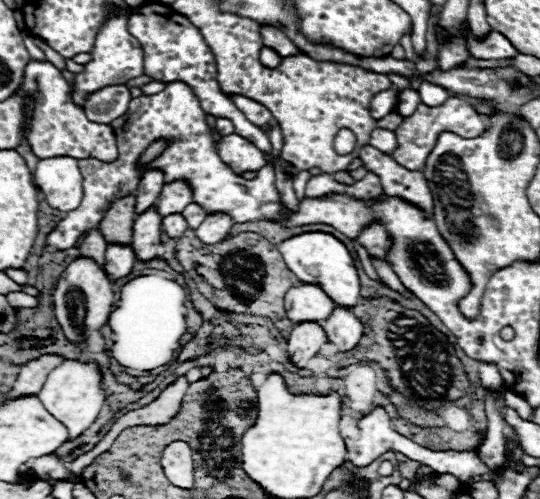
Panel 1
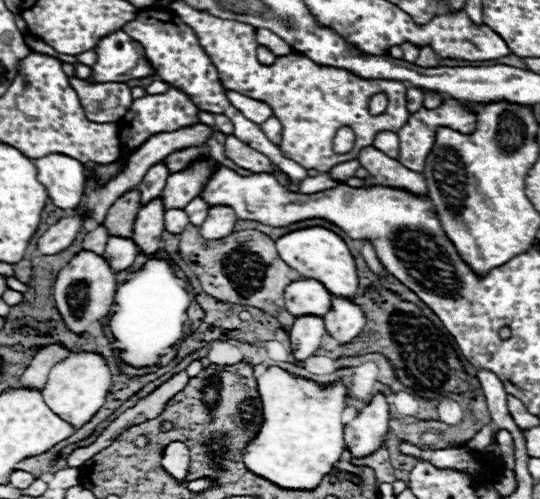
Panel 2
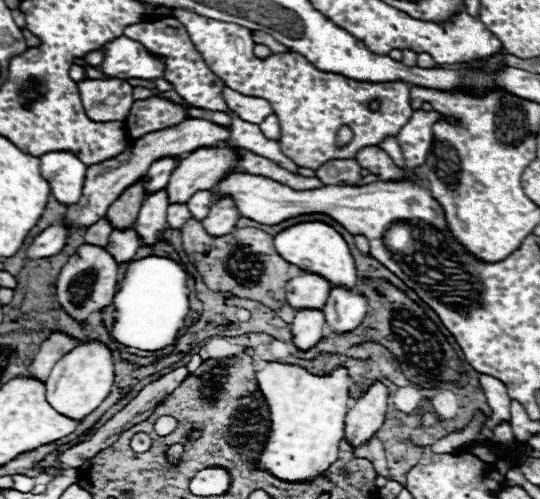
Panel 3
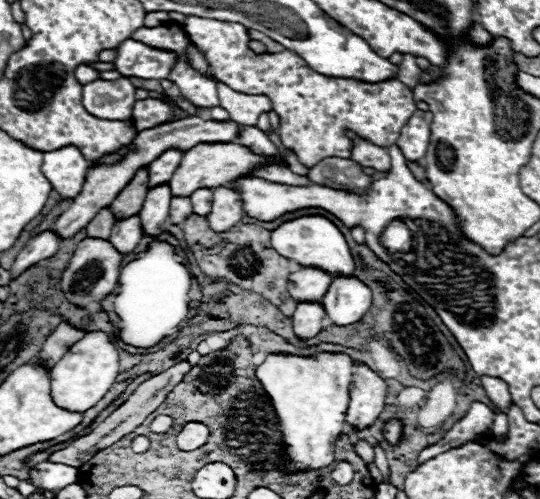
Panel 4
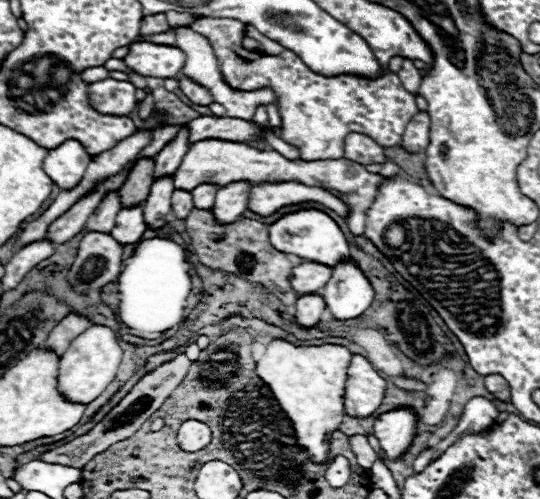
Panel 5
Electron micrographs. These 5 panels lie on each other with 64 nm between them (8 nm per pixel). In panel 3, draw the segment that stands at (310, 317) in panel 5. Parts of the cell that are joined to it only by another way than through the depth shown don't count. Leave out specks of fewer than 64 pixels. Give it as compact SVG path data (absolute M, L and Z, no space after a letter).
M296 310L292 320L292 340L300 350L312 348L322 338L324 328L322 310Z

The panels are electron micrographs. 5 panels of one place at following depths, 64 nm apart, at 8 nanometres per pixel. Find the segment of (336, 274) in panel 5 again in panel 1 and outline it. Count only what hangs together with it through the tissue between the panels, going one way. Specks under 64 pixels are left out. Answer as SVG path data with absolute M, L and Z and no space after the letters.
M336 306L332 316L328 316L322 322L322 326L326 330L328 340L338 346L338 352L352 350L358 344L364 330L364 324L360 322L360 318L356 318L354 312L344 306Z

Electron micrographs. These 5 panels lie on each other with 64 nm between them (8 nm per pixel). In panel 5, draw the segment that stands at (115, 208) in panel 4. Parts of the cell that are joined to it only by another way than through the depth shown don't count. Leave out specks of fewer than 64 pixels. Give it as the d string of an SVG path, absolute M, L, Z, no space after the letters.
M140 158L126 182L120 186L120 202L122 206L136 206L148 198L150 186L154 182L154 158Z

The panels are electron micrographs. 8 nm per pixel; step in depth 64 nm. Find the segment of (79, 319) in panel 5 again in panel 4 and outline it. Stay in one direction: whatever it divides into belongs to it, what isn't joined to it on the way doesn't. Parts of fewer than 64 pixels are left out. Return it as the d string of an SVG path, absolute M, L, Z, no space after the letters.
M60 322L56 326L56 330L46 338L46 342L42 346L42 352L38 354L38 360L52 368L66 354L66 350L74 342L78 342L82 336L84 336L84 330L74 328L70 322Z

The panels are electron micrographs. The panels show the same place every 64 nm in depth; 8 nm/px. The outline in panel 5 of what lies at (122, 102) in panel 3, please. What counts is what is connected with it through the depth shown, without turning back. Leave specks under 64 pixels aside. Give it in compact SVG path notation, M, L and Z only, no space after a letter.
M106 78L90 86L90 104L102 114L130 114L136 98L130 82Z

